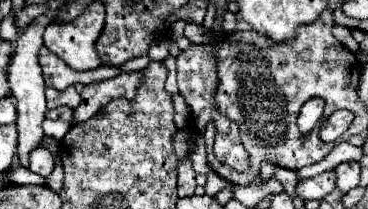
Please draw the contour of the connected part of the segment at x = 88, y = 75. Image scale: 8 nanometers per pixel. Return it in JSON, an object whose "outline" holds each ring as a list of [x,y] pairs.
{"outline":[[[43,46],[39,52],[39,64],[43,68],[45,86],[51,86],[55,90],[65,90],[67,86],[73,86],[77,82],[89,84],[119,74],[119,68],[109,68],[109,66],[99,66],[91,72],[75,72],[63,60],[59,60],[59,56],[55,56],[47,46]]]}

